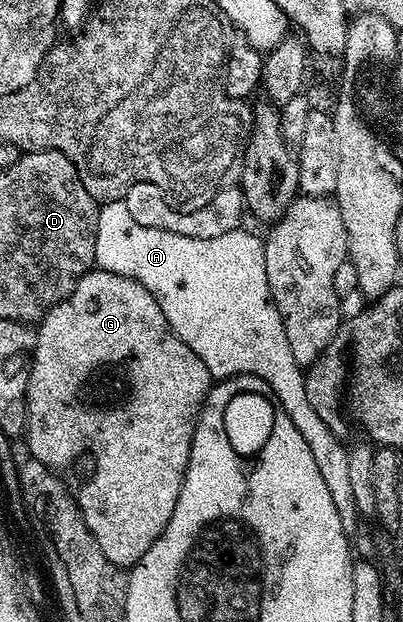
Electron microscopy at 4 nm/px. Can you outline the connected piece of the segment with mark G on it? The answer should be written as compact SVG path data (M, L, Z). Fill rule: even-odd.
M91 270L76 282L76 290L64 298L40 321L34 337L34 359L30 362L30 377L28 378L28 390L26 391L26 435L24 443L33 459L39 460L53 470L66 468L73 460L81 458L85 452L90 452L94 459L94 473L90 481L76 492L78 510L82 513L84 522L96 538L96 546L104 550L104 558L112 562L116 567L129 570L148 554L152 542L164 534L168 526L168 518L172 518L172 510L176 510L176 498L180 498L180 486L184 486L184 474L190 457L190 447L194 431L198 425L198 415L202 407L206 405L206 395L210 393L212 377L208 366L196 358L196 354L181 338L170 328L170 324L164 318L160 310L160 302L152 298L152 294L138 280L133 280L120 274Z

